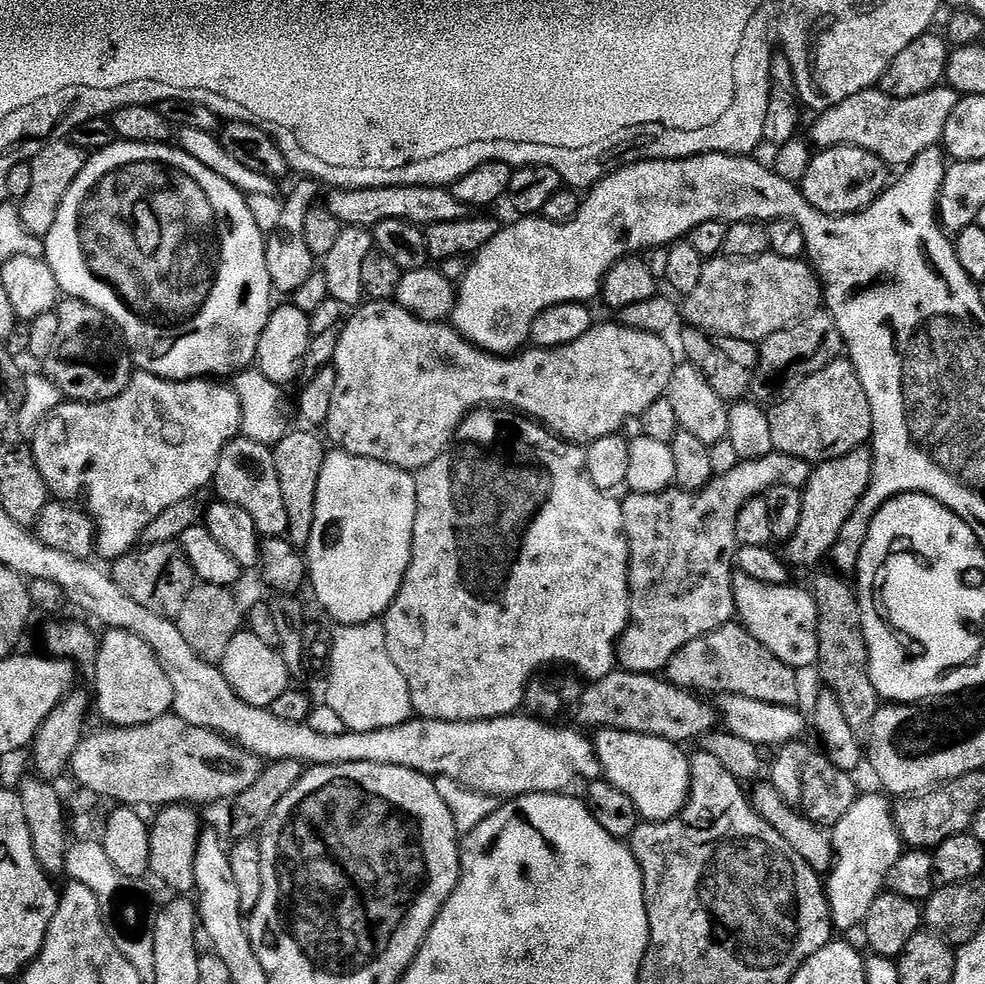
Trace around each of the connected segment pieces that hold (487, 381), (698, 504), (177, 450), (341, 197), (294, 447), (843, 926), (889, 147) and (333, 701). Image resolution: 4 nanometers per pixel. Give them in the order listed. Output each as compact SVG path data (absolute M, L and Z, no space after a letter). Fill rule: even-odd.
M374 300L361 303L347 317L340 334L338 350L332 360L336 370L336 381L334 382L334 402L330 406L330 418L326 425L326 433L328 432L329 436L327 436L327 439L329 441L332 439L336 443L333 445L339 451L349 452L355 456L370 458L378 462L386 462L390 466L413 474L419 472L421 468L430 466L430 462L434 462L434 458L442 455L455 440L461 422L471 412L476 412L485 406L503 406L505 409L515 410L517 413L543 424L548 431L555 432L561 440L567 440L581 446L590 445L598 438L606 438L606 434L620 432L627 420L635 421L647 408L654 406L654 402L661 400L668 391L670 378L674 374L678 363L678 357L672 353L672 348L668 345L669 341L665 337L642 334L642 330L630 330L616 322L613 322L613 324L597 323L589 332L582 334L582 338L578 338L578 342L570 342L561 348L528 346L510 356L496 356L492 352L482 350L477 344L470 343L451 323L435 324L434 322L426 322L422 318L410 314L400 304L391 300Z
M773 451L754 461L741 460L734 470L713 476L711 482L697 492L685 492L683 488L673 486L658 494L632 492L623 497L620 509L628 539L628 585L632 595L628 625L618 645L618 664L623 671L663 673L670 658L674 658L686 642L694 642L694 638L702 638L724 624L733 623L736 603L732 577L738 551L738 514L742 514L746 502L763 497L771 488L802 490L808 485L812 469L813 465L802 458Z
M137 371L133 375L131 382L118 394L109 400L99 402L62 402L52 413L46 417L31 433L30 447L34 458L38 462L38 470L42 470L42 478L46 482L49 493L55 499L65 502L79 502L83 511L87 512L96 523L96 552L101 561L114 562L122 558L126 553L133 551L141 543L146 526L162 514L162 510L169 506L175 506L182 502L182 498L190 498L198 492L205 491L215 481L218 470L218 458L222 458L222 450L241 435L243 422L243 410L239 402L239 394L232 386L224 382L217 382L212 378L201 378L198 380L163 380L160 376L155 376L149 372Z
M435 184L418 186L378 186L377 188L334 188L327 193L326 206L338 222L349 228L375 228L378 222L390 218L405 220L411 224L427 226L438 222L458 222L469 215L470 209L447 187Z
M290 430L272 448L274 466L278 466L278 483L282 485L282 498L286 501L287 539L301 550L307 549L310 534L314 530L314 502L318 494L318 474L322 474L322 462L326 455L325 441L323 439L320 441L315 431L304 431L308 432Z
M879 791L857 795L854 806L831 829L832 855L834 863L826 876L826 891L828 893L828 909L832 915L832 927L837 933L848 934L851 928L859 929L864 923L866 914L870 914L870 906L885 891L890 870L894 870L894 862L904 855L906 845L900 838L900 831L892 817L893 801Z
M937 86L918 98L901 100L879 90L859 92L854 98L846 98L846 102L819 113L810 140L820 150L854 146L882 158L889 166L907 166L916 161L918 154L943 141L946 121L954 114L960 98L961 94L949 86Z
M379 619L369 624L336 624L332 634L332 665L328 667L326 679L328 689L322 696L323 703L330 706L342 717L345 729L350 732L369 732L370 730L386 730L390 726L402 726L413 719L410 686L406 686L406 678L398 666L394 666L394 658L390 658L390 650L386 650L386 630Z

